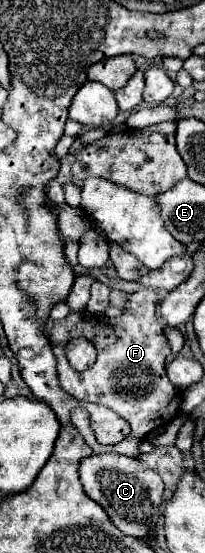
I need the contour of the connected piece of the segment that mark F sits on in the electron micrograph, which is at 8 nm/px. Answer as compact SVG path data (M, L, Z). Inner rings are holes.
M142 288L128 298L124 314L118 320L110 320L102 314L68 314L62 320L54 322L50 332L52 352L58 360L58 380L60 388L74 396L76 400L96 402L112 408L120 418L130 424L130 434L118 444L104 445L97 442L90 428L88 412L84 408L75 408L71 413L71 421L83 436L85 442L94 452L118 452L130 458L140 456L140 442L156 428L166 426L180 410L182 396L168 382L164 370L164 358L168 356L170 344L162 332L162 324L156 318L156 292L150 288ZM74 338L88 338L96 352L96 364L86 372L76 372L66 360L66 346Z

